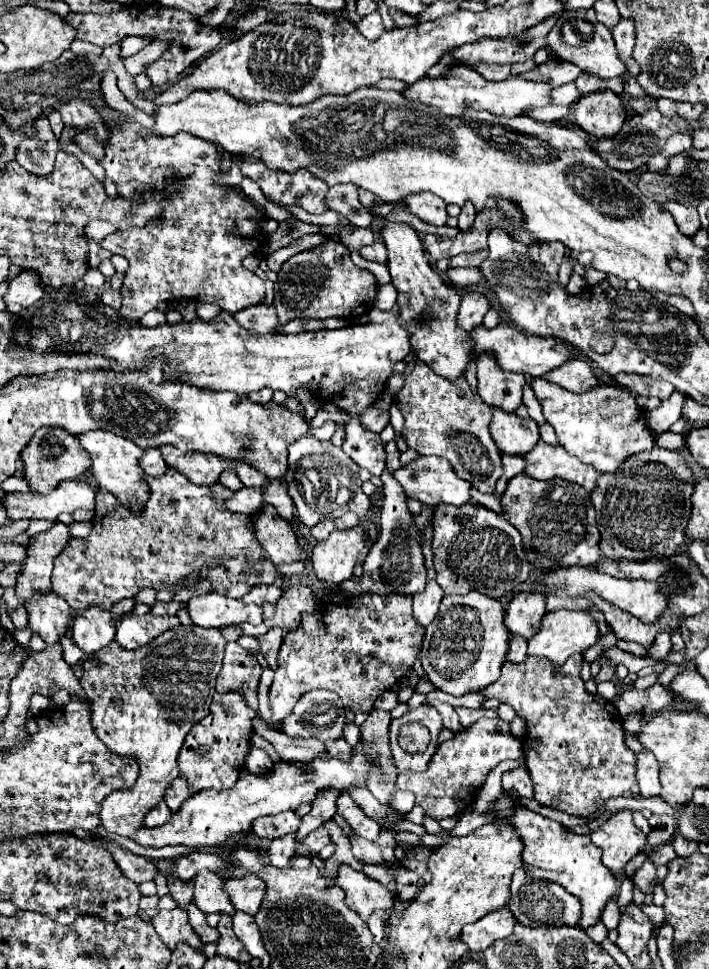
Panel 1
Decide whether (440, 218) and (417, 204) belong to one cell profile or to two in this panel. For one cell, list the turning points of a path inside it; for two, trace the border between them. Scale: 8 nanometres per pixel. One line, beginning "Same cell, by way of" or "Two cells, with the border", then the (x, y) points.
Same cell, by way of (427, 210)

